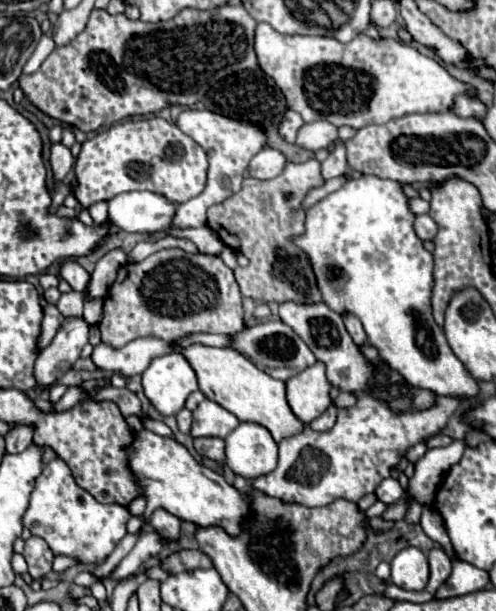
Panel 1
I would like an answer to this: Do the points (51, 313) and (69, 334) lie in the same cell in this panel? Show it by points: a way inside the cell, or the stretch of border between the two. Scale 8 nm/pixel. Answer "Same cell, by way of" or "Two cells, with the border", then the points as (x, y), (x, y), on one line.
Two cells, with the border (39, 352), (50, 345), (54, 340), (55, 334), (58, 334), (63, 322), (67, 318)

